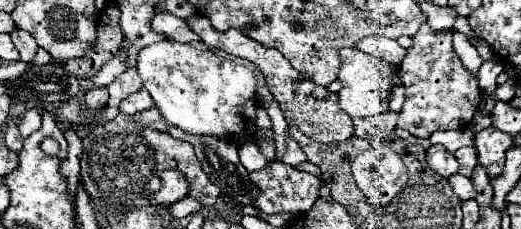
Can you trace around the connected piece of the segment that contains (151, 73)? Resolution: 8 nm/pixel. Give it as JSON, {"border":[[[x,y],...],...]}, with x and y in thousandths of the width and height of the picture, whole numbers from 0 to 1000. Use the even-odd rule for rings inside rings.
{"border":[[[311,179],[273,214],[261,293],[296,459],[322,537],[365,590],[411,590],[445,624],[453,598],[461,624],[480,598],[514,712],[530,703],[526,598],[499,590],[491,546],[495,345],[480,293],[338,179]]]}

